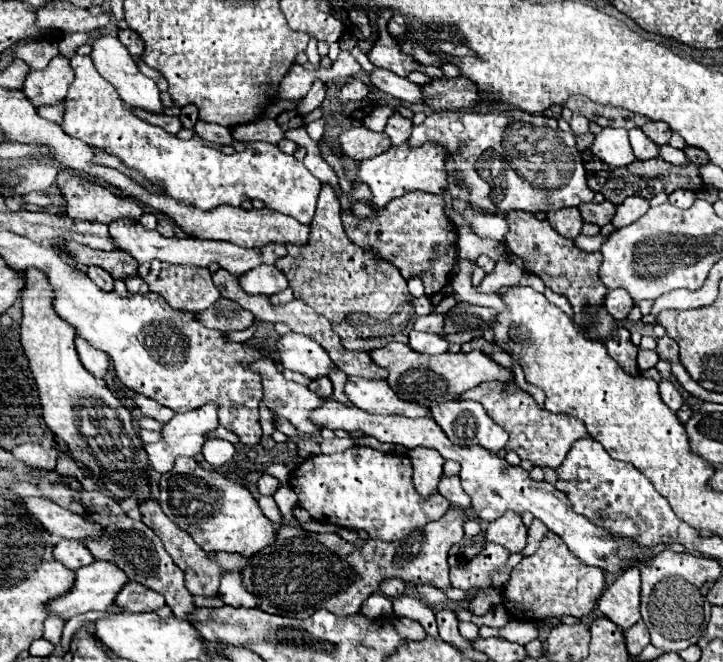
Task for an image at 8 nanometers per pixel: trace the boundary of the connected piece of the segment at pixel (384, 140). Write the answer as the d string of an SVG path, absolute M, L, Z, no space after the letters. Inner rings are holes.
M352 128L340 136L340 148L352 160L374 158L390 148L390 138L384 132L372 132L368 128Z

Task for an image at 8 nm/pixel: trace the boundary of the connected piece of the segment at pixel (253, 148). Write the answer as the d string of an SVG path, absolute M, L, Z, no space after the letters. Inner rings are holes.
M72 56L70 66L74 68L76 78L64 100L66 114L62 122L68 136L116 154L126 166L142 172L168 196L204 212L220 204L242 206L244 200L262 200L270 210L292 216L304 224L312 222L322 182L294 156L280 152L278 146L268 142L248 142L244 152L226 156L202 140L178 140L166 130L136 118L130 108L124 106L110 82L98 74L88 56Z

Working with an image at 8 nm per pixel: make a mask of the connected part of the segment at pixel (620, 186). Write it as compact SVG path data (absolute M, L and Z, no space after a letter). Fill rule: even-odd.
M590 150L582 152L582 160L584 160L584 168L586 168L586 178L588 178L588 186L594 192L600 192L606 200L610 200L612 204L620 206L628 196L642 196L642 198L652 198L658 192L664 194L672 194L674 190L692 190L692 192L700 192L704 188L702 178L698 176L698 166L694 164L686 164L686 166L674 166L662 158L656 160L634 160L632 164L624 166L624 168L612 168L608 164L604 164L602 160L598 160Z

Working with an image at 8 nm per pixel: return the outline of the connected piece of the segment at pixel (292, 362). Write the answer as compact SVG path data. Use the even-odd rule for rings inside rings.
M290 332L276 342L274 360L278 360L288 370L308 376L310 380L330 376L330 370L336 368L320 344L296 332Z

